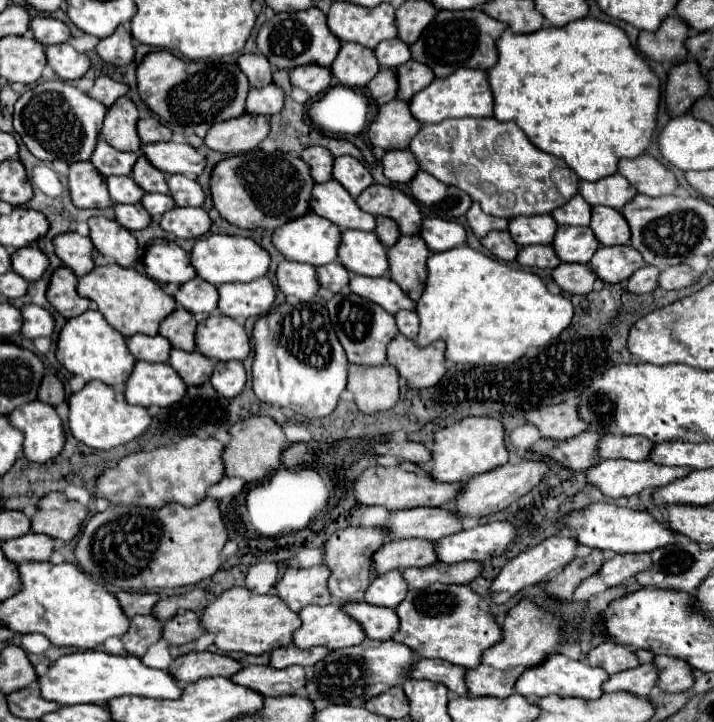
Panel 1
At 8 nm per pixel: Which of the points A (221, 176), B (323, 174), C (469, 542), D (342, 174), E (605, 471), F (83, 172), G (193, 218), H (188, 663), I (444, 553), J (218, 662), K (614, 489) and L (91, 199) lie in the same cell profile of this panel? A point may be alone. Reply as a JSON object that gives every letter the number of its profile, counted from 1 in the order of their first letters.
{"A":1,"B":2,"C":3,"D":4,"E":5,"F":6,"G":7,"H":8,"I":3,"J":8,"K":5,"L":6}

